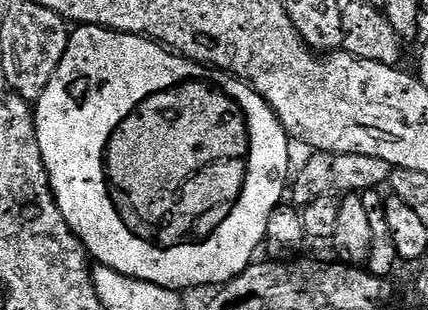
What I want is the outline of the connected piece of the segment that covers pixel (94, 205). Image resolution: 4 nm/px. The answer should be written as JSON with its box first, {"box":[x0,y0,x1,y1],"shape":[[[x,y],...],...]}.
{"box":[35,26,291,291],"shape":[[[78,26],[70,34],[67,53],[63,53],[63,61],[59,61],[59,69],[55,69],[55,77],[51,77],[51,85],[47,85],[47,89],[43,89],[43,93],[35,101],[35,114],[37,116],[39,153],[43,153],[43,165],[49,174],[53,196],[59,205],[59,213],[63,213],[67,225],[79,237],[79,241],[89,253],[90,260],[96,261],[100,266],[115,269],[127,277],[135,277],[139,281],[151,281],[151,285],[163,285],[173,291],[181,291],[186,289],[185,287],[205,287],[208,283],[224,285],[231,282],[233,278],[246,271],[254,262],[255,256],[253,254],[262,250],[265,234],[267,233],[267,221],[273,210],[282,206],[284,199],[281,198],[284,195],[286,198],[287,195],[287,184],[291,179],[291,171],[289,175],[289,146],[291,146],[291,140],[289,134],[283,129],[279,117],[271,109],[271,105],[267,105],[267,101],[263,101],[263,97],[259,97],[259,93],[255,93],[255,89],[251,89],[243,79],[236,79],[234,75],[229,75],[226,71],[218,71],[216,67],[206,67],[203,63],[194,63],[192,59],[176,54],[170,51],[169,48],[162,47],[160,43],[154,43],[153,40],[145,39],[141,35],[124,35],[121,31],[109,31],[106,27]]]}

